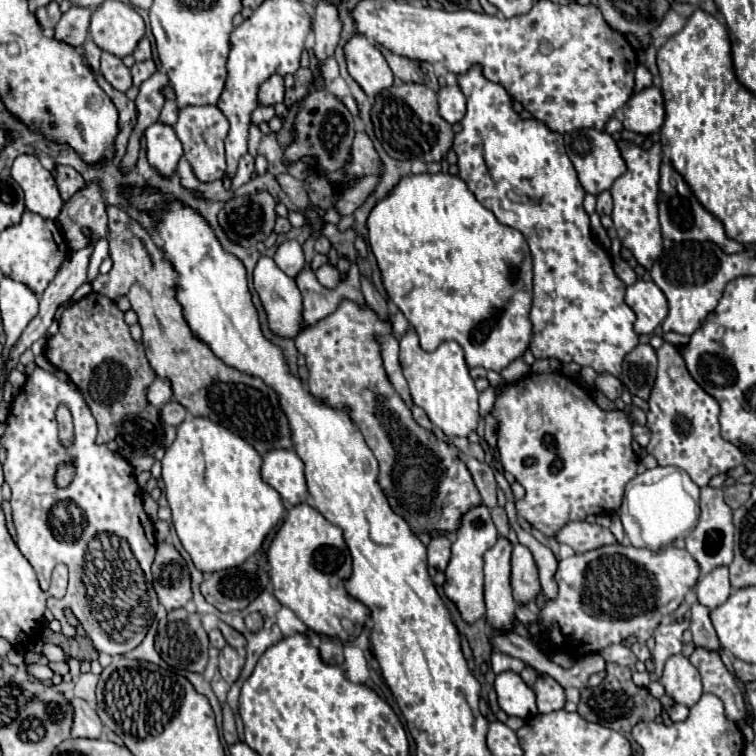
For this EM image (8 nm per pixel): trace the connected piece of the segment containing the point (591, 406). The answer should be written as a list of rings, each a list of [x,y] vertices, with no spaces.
[[[533,373],[507,385],[495,399],[497,447],[503,469],[523,485],[525,497],[515,501],[517,515],[547,537],[555,537],[569,521],[583,521],[587,515],[613,515],[621,507],[625,485],[637,475],[637,455],[631,449],[633,423],[623,411],[601,409],[587,391],[563,373]]]

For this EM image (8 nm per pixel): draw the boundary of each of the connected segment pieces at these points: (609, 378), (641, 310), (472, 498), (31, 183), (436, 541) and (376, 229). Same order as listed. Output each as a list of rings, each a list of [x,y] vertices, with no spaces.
[[[599,373],[595,379],[595,387],[599,391],[603,391],[611,401],[615,401],[617,397],[621,397],[621,381],[617,377],[613,377],[611,373]]]
[[[635,281],[627,287],[625,303],[635,311],[637,319],[633,323],[633,329],[641,333],[653,333],[657,325],[667,317],[667,299],[663,291],[653,281]]]
[[[341,301],[341,305],[321,321],[305,327],[297,339],[295,347],[297,351],[307,359],[309,369],[309,381],[307,389],[309,393],[333,407],[333,409],[347,409],[351,421],[361,431],[365,443],[373,451],[375,459],[379,461],[379,475],[377,483],[381,485],[391,509],[407,521],[413,533],[431,533],[431,531],[457,531],[461,525],[461,517],[481,505],[479,491],[471,479],[469,469],[459,459],[459,449],[455,445],[449,445],[441,439],[437,439],[431,431],[423,429],[419,423],[415,423],[411,409],[405,405],[405,401],[399,397],[399,393],[393,389],[381,359],[381,343],[377,341],[381,335],[393,333],[391,319],[383,321],[371,307],[361,307],[355,301]]]
[[[19,155],[13,161],[11,177],[21,185],[25,193],[25,207],[45,219],[57,219],[63,207],[63,199],[57,191],[55,179],[39,163],[35,155]]]
[[[447,535],[433,537],[427,547],[427,553],[429,553],[429,565],[435,567],[437,571],[445,571],[451,557],[451,537]]]
[[[449,173],[407,175],[387,199],[373,207],[367,229],[383,285],[391,301],[415,327],[425,351],[437,349],[443,341],[457,341],[465,351],[467,367],[483,367],[497,373],[523,357],[533,335],[529,321],[533,295],[529,247],[517,229],[501,225],[497,217],[475,199],[465,181]]]

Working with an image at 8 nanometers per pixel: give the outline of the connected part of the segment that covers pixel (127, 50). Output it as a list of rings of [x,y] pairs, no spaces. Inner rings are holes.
[[[105,1],[91,15],[93,41],[117,57],[131,55],[145,35],[143,17],[123,1]]]

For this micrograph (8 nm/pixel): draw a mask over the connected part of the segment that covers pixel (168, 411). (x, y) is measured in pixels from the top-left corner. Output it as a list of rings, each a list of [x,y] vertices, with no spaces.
[[[169,401],[169,403],[161,409],[161,419],[163,419],[163,423],[173,425],[173,427],[181,425],[181,421],[183,421],[185,417],[187,417],[187,409],[185,409],[181,403],[177,403],[177,401]]]

